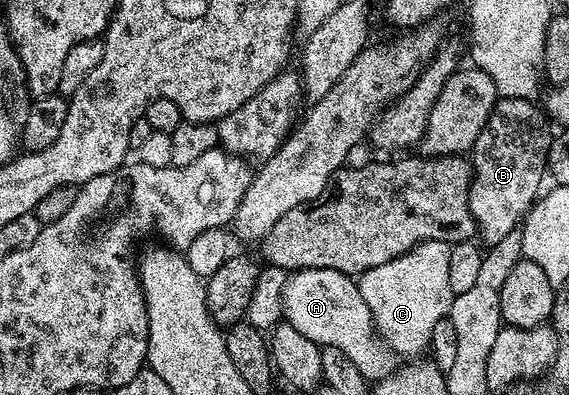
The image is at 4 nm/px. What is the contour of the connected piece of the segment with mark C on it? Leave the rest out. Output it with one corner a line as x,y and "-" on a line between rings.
424,241
413,246
408,252
388,261
387,264
377,265
368,269
358,280
361,296
372,312
375,333
385,339
387,346
397,355
416,358
426,349
438,324
449,317
451,304
455,298
449,287
449,257
451,243
444,241

